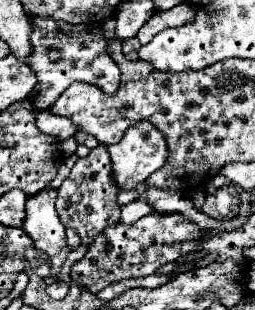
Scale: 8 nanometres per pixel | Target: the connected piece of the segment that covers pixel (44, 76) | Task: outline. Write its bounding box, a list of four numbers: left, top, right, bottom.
[28,17,120,111]

